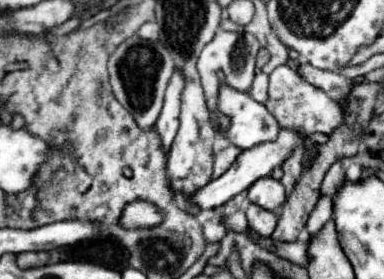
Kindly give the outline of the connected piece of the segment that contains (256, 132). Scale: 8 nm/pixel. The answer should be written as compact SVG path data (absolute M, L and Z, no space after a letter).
M228 85L220 87L220 111L232 117L230 131L226 139L240 149L252 149L266 141L276 141L282 127L276 117L266 109L266 105L254 101L252 97L234 91Z

